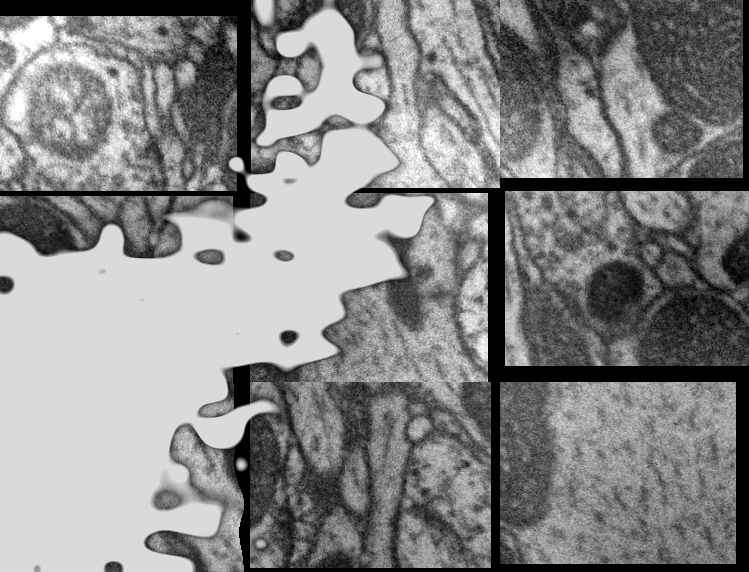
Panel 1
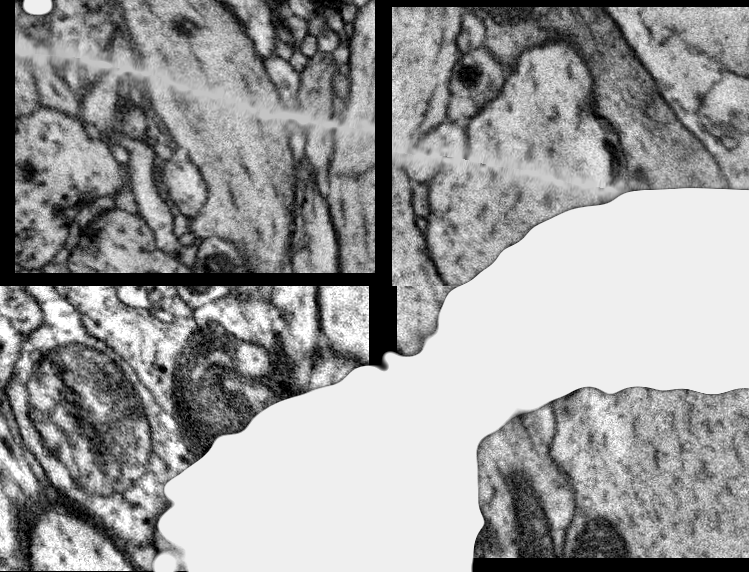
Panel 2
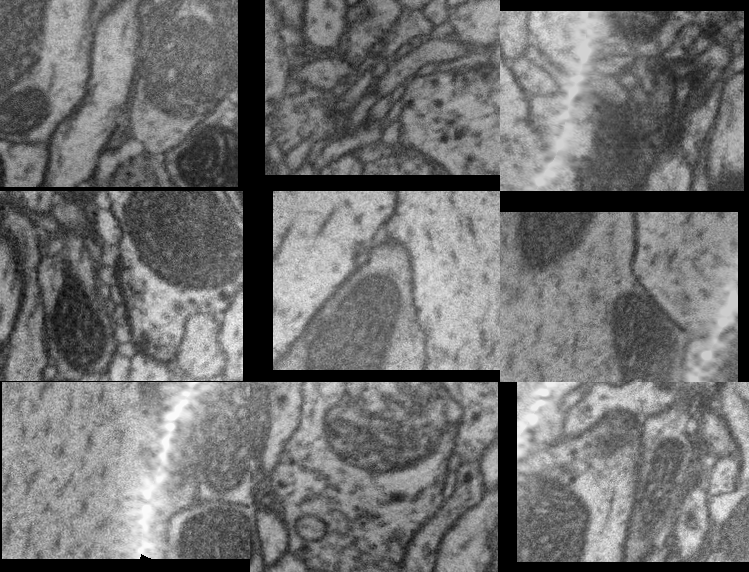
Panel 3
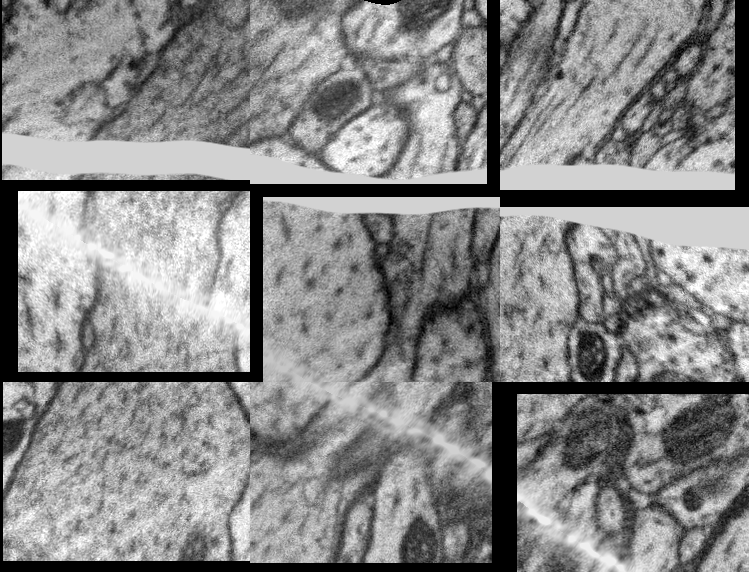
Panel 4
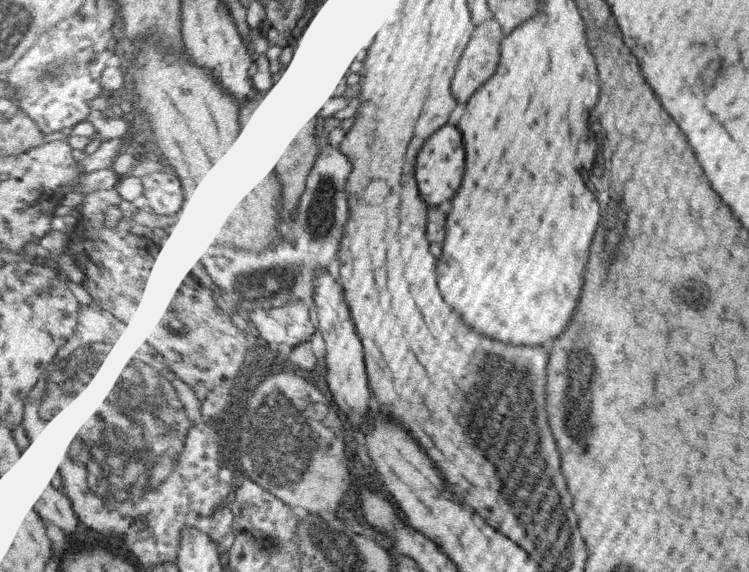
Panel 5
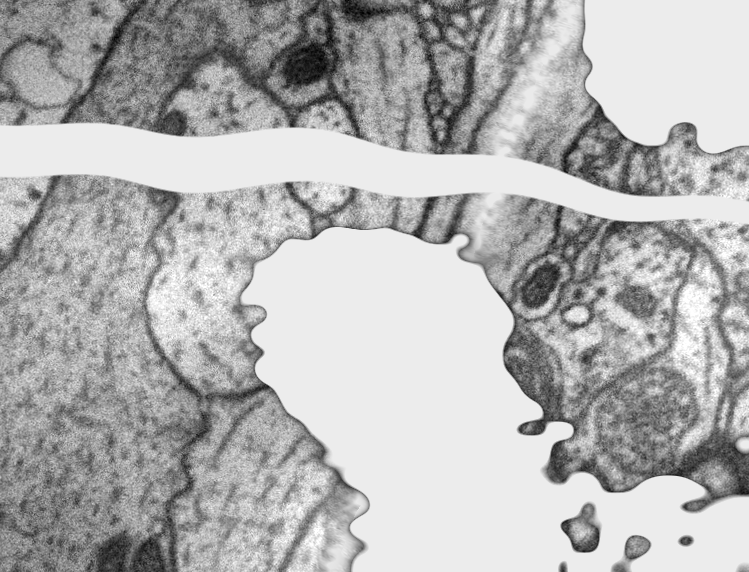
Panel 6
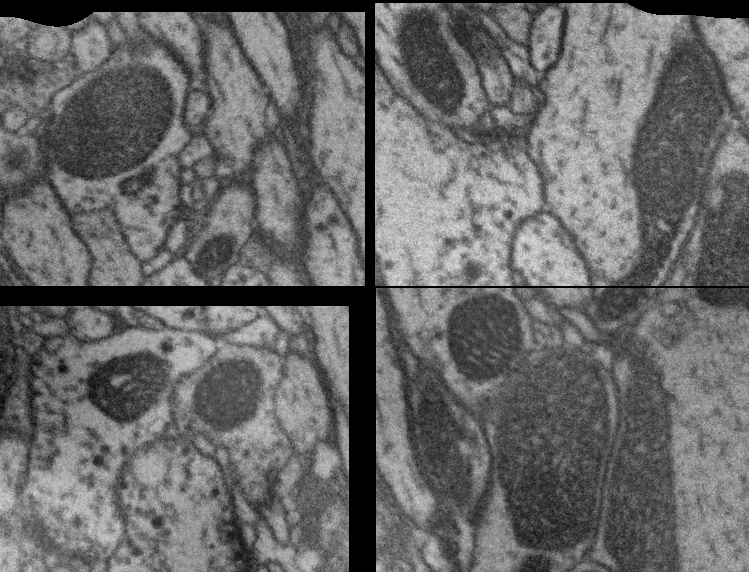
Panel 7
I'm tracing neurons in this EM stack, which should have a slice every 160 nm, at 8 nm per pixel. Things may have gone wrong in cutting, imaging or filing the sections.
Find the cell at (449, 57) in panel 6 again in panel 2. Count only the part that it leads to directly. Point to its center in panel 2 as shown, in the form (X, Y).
(315, 101)

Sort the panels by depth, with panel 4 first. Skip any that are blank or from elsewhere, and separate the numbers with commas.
4, 6, 2, 5, 3, 1, 7

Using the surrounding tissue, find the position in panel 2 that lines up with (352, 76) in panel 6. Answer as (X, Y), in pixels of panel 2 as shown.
(422, 90)

